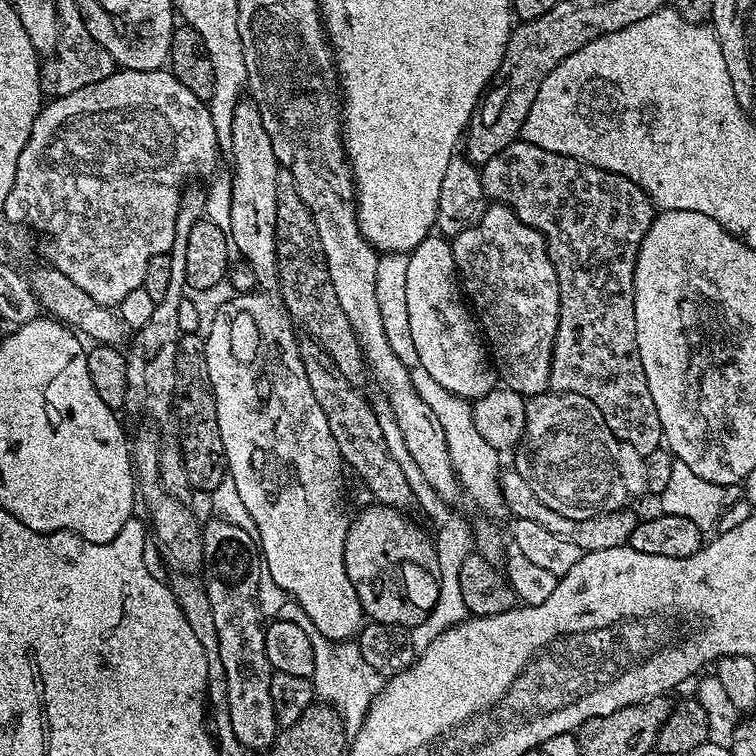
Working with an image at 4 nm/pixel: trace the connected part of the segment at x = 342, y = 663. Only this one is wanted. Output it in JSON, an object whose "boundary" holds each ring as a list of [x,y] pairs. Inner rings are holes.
{"boundary":[[[288,598],[282,602],[284,603],[279,606],[276,618],[280,621],[294,622],[295,625],[306,630],[311,638],[311,645],[314,646],[314,674],[310,679],[315,697],[321,703],[334,707],[344,724],[345,731],[355,734],[361,728],[374,698],[383,688],[384,677],[380,672],[374,670],[374,666],[367,662],[366,658],[362,657],[359,643],[352,640],[332,641],[326,638],[316,631],[313,622],[307,618],[306,612],[302,610],[302,606],[298,606],[295,600]],[[348,688],[356,692],[356,720],[352,720],[352,712],[348,712],[348,708],[340,704],[340,696],[348,696]]]}

